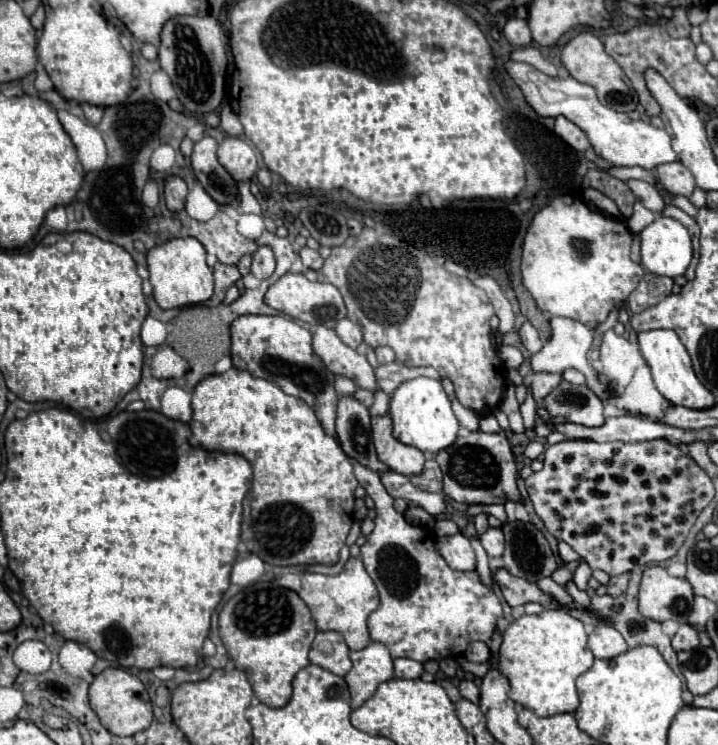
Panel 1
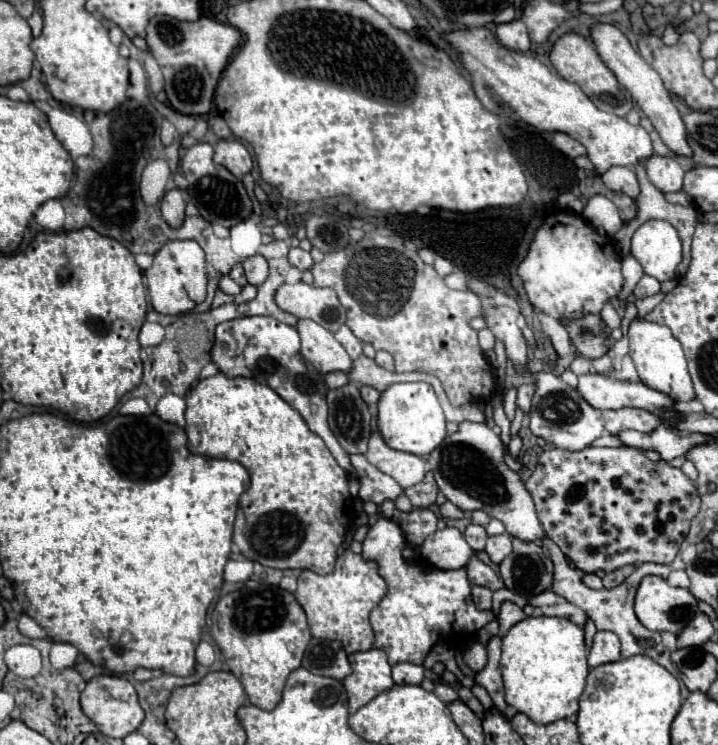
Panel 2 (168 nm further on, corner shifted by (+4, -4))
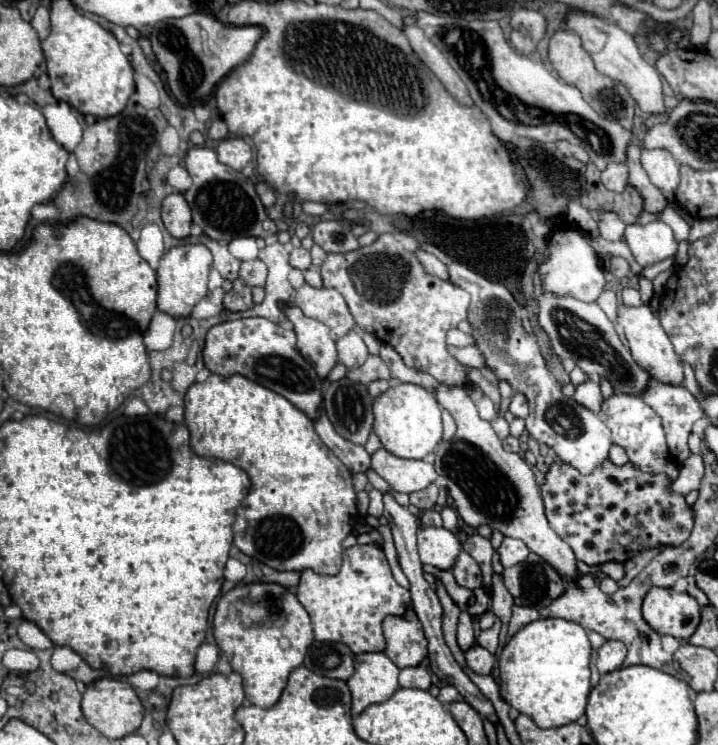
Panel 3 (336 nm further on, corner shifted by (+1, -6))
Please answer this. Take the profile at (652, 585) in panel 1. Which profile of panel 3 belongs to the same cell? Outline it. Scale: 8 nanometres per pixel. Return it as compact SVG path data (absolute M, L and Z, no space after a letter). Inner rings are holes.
M654 586L642 604L644 620L658 632L674 638L690 638L700 622L700 606L690 594Z

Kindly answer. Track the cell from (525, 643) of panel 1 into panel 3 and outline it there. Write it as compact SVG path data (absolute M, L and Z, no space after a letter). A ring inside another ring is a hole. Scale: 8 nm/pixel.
M538 618L518 630L498 658L500 690L504 700L520 714L530 716L540 728L576 722L586 708L590 692L590 652L586 630L570 620Z

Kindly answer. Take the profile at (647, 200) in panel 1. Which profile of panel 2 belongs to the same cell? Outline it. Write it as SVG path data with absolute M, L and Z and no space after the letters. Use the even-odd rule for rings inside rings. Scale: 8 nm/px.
M613 166L613 168L609 168L601 176L601 180L613 192L623 192L623 194L627 194L631 198L637 198L637 194L639 194L639 184L637 184L637 178L635 178L633 168Z

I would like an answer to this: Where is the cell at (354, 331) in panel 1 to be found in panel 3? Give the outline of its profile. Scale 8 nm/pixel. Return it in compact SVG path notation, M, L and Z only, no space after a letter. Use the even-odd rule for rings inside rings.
M350 330L346 336L338 338L336 346L338 346L338 358L348 370L362 366L364 360L368 358L366 344L364 344L362 334L358 330Z

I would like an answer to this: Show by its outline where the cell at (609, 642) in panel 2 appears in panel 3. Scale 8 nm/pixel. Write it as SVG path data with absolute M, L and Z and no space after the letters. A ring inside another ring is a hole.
M606 640L602 644L602 648L598 650L596 666L598 666L600 674L606 674L612 670L618 670L622 666L624 658L626 658L626 646L618 640Z

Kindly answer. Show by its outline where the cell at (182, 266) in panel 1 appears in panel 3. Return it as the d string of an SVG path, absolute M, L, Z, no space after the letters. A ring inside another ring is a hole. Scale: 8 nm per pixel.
M180 243L164 252L160 266L156 270L158 278L158 310L166 312L172 318L190 316L192 308L208 294L208 277L221 274L214 268L213 254L206 244Z

